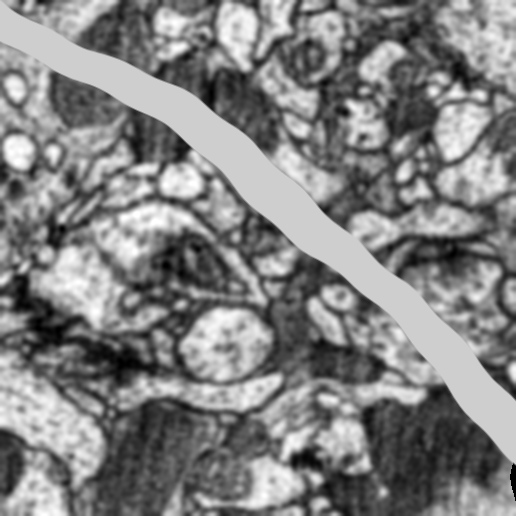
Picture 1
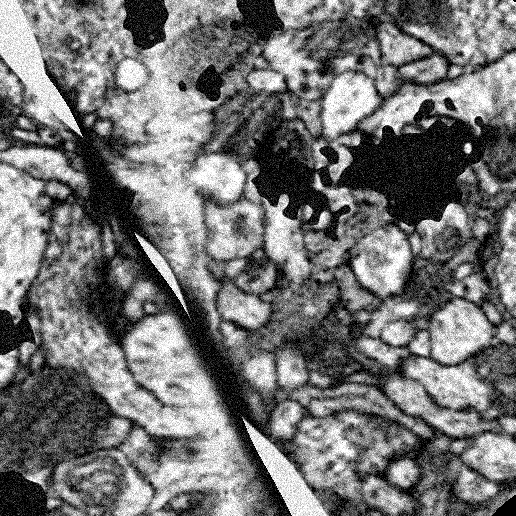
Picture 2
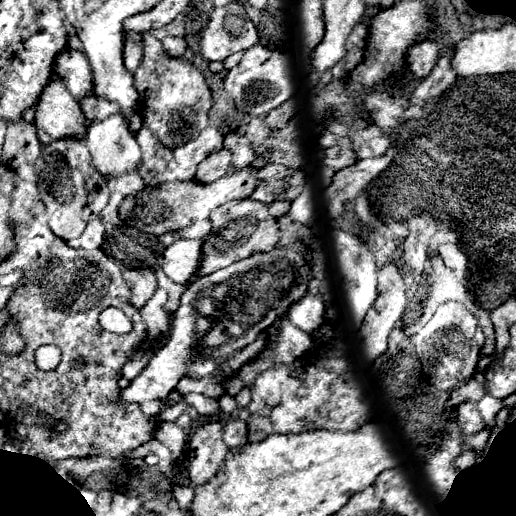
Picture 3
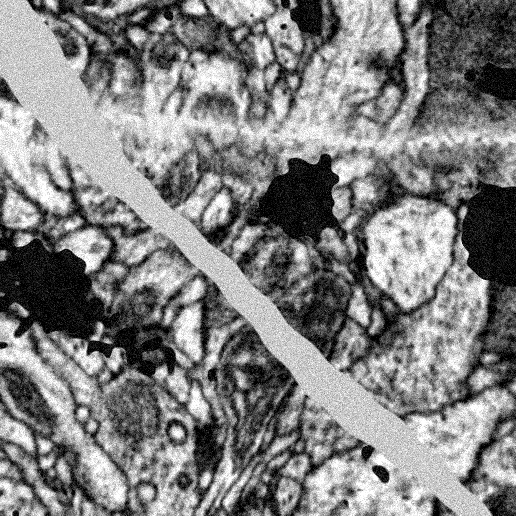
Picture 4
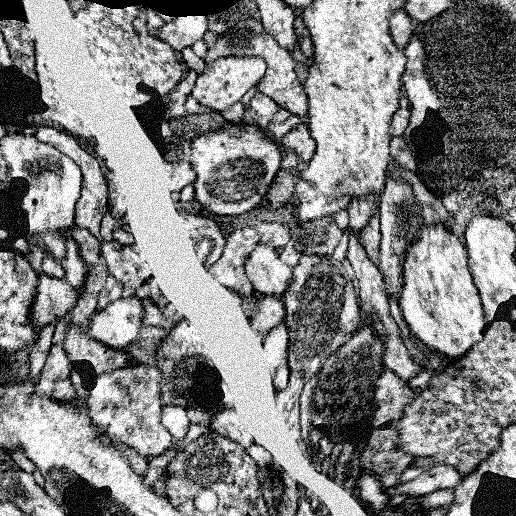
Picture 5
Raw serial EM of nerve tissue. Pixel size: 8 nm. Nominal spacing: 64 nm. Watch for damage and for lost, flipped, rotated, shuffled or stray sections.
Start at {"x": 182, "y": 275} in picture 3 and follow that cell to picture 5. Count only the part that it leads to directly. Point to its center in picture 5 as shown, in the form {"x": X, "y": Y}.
{"x": 274, "y": 352}

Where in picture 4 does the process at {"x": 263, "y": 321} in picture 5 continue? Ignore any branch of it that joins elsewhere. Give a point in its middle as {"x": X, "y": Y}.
{"x": 192, "y": 293}

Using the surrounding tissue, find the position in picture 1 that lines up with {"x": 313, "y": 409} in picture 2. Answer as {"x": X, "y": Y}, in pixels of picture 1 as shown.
{"x": 372, "y": 314}

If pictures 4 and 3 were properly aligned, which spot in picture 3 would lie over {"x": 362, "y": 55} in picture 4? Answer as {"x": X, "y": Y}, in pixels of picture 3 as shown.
{"x": 366, "y": 91}

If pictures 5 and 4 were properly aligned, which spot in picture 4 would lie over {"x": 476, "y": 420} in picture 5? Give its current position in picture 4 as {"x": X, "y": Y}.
{"x": 387, "y": 393}

